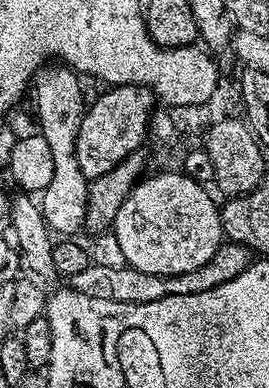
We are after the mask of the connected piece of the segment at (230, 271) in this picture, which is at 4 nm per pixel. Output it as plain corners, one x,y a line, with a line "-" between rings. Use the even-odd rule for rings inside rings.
222,241
221,247
195,272
182,274
147,274
128,265
120,269
90,263
89,266
69,278
70,289
83,292
93,299
111,299
119,303
147,303
167,296
187,296
195,292
211,292
211,288
219,288
219,284
227,284
227,280
235,280
250,265
251,252
238,242

